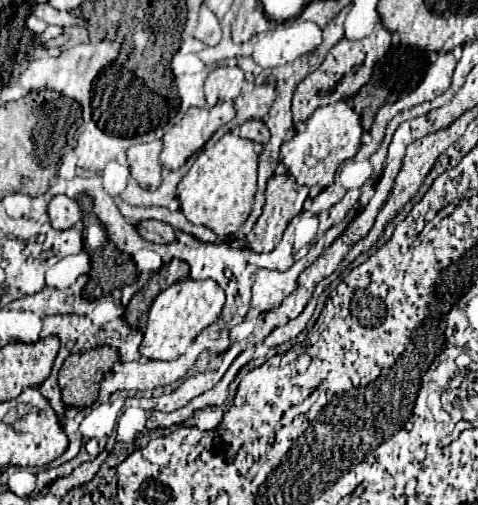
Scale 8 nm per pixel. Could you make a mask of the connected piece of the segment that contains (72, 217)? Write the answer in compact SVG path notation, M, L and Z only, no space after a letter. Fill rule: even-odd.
M56 196L48 204L48 216L50 216L52 228L68 230L80 220L82 212L80 212L80 206L76 200L72 200L68 196Z

